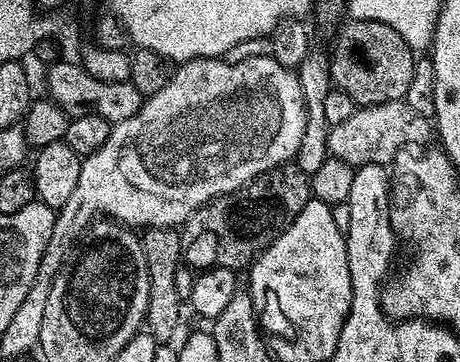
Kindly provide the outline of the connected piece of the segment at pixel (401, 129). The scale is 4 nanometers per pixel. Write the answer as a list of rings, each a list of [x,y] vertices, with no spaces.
[[[393,99],[371,107],[358,107],[352,117],[348,117],[348,121],[340,121],[340,125],[330,128],[326,135],[326,150],[331,156],[355,169],[377,163],[389,165],[401,147],[406,147],[409,143],[422,143],[429,135],[431,138],[431,120],[416,113],[416,109],[412,109],[412,105],[405,101]]]

